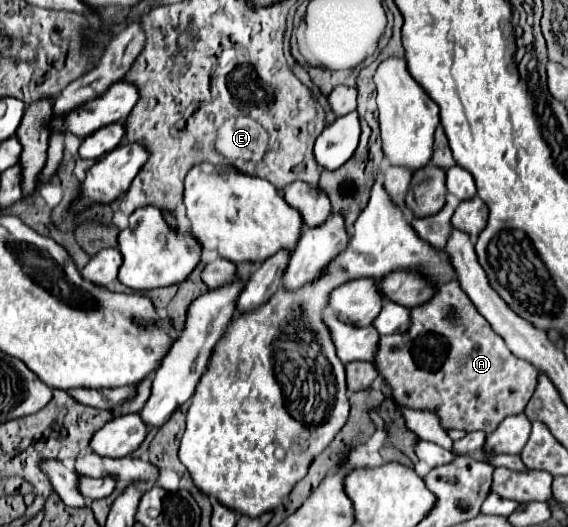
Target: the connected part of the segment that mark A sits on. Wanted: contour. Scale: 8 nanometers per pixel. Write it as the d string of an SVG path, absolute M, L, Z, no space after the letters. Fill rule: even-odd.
M456 280L444 284L428 302L410 310L410 328L406 332L380 338L374 366L382 380L392 388L392 396L400 406L438 414L444 430L484 430L486 434L492 434L506 416L526 408L538 376L538 370L530 366L530 362L516 358L502 338L490 330L490 322L478 314ZM450 310L454 310L454 318L448 316Z

